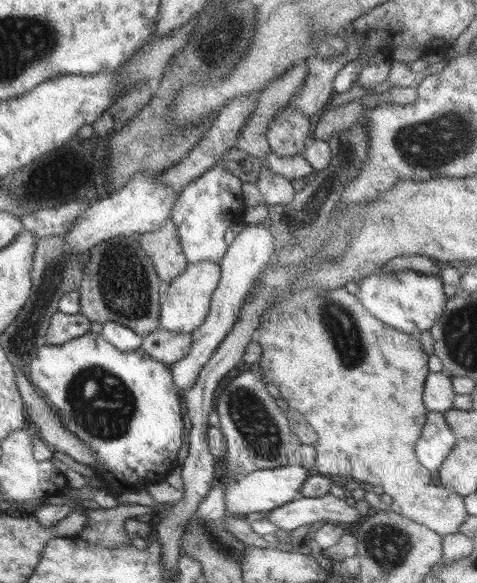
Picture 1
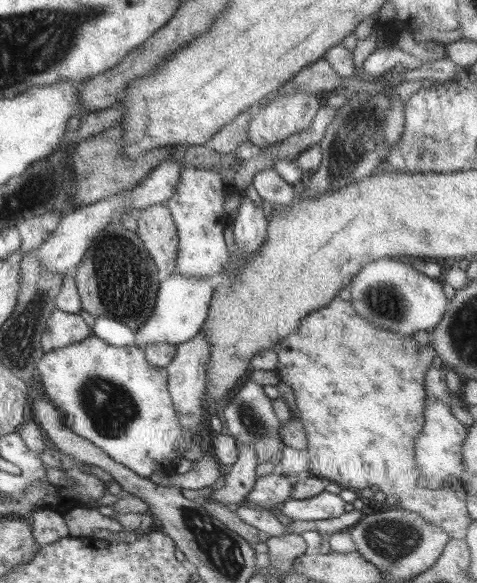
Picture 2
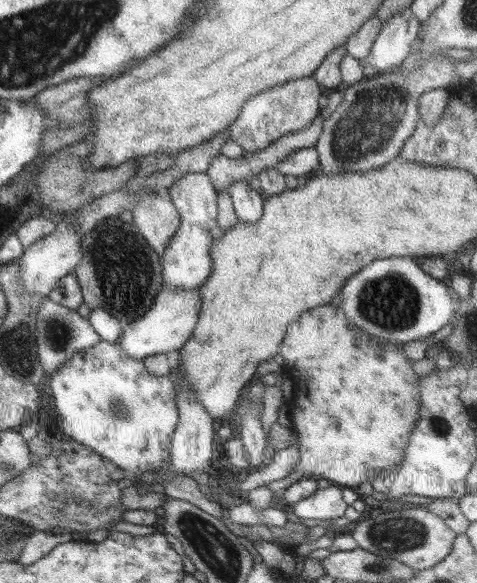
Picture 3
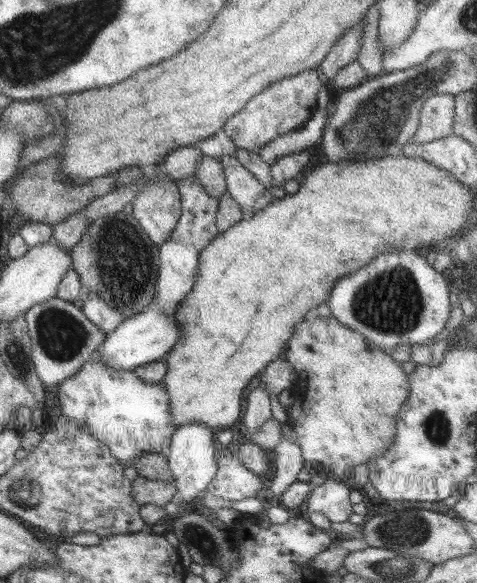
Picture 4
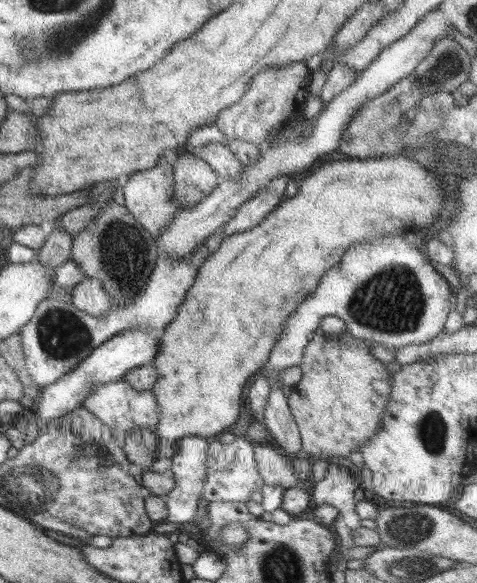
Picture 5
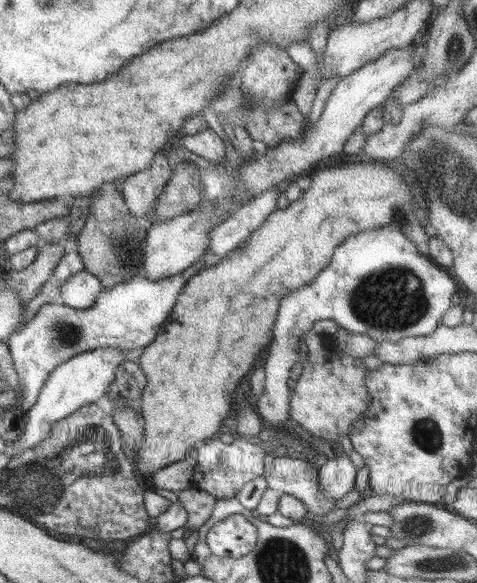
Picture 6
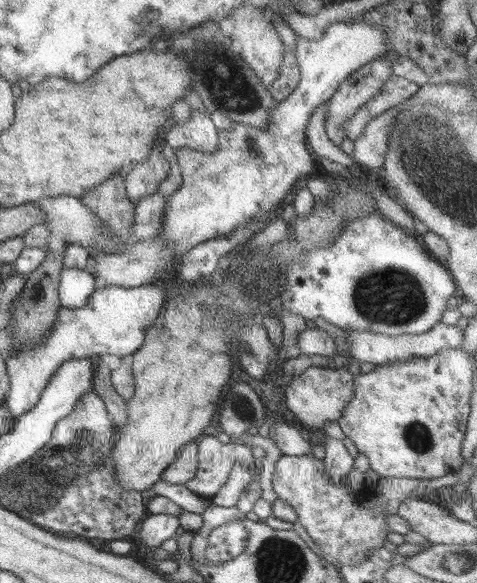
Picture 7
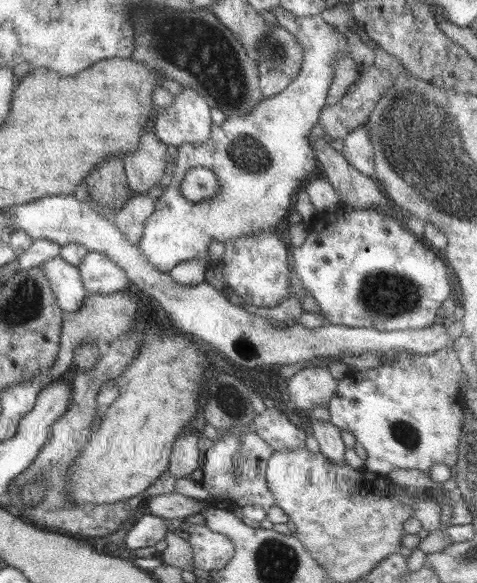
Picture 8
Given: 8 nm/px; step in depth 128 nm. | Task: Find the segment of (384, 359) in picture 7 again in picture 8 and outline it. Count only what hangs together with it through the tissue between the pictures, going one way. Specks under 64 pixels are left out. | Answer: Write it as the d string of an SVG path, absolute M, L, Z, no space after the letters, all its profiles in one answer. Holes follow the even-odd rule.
M73 195L68 196L48 196L41 200L32 203L25 203L18 205L8 210L8 218L10 218L10 225L8 230L13 232L24 232L32 238L45 239L52 241L60 246L77 243L89 252L104 254L110 260L116 262L127 278L130 279L128 290L134 292L138 290L144 297L152 296L154 300L158 300L159 306L166 312L171 319L171 325L181 333L192 334L198 336L200 340L207 342L207 347L210 347L220 353L228 362L231 362L236 368L256 368L256 366L270 366L273 364L296 364L296 362L304 362L304 360L312 360L312 358L320 358L320 356L360 356L361 354L380 354L384 353L412 353L414 355L426 356L434 354L437 350L448 347L450 344L450 336L446 332L444 324L432 324L428 328L422 330L396 330L393 332L379 332L372 328L349 328L346 326L326 325L322 328L306 328L301 322L295 325L284 328L274 328L268 319L255 315L246 311L243 307L236 306L230 303L228 297L224 293L214 289L210 283L205 280L203 283L182 286L174 279L170 278L170 274L154 270L148 264L140 250L136 248L135 244L130 244L128 238L114 226L112 220L104 220L100 214L96 214L92 208L88 208L88 204L80 202Z

